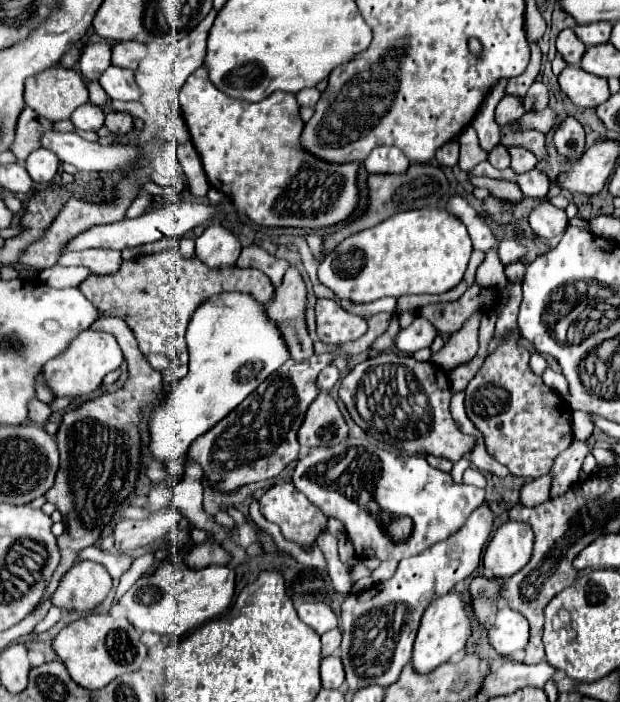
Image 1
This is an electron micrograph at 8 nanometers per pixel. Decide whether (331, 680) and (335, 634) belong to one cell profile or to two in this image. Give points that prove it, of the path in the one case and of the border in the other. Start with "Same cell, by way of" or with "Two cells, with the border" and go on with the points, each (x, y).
Two cells, with the border (322, 658), (328, 657), (332, 654), (339, 653)

